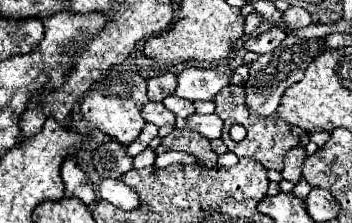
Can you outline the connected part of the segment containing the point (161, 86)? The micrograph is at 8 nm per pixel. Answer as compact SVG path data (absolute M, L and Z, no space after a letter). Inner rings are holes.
M163 74L163 76L155 76L151 80L147 80L147 96L153 102L161 102L163 98L167 98L169 94L175 92L177 86L177 76L175 74Z

